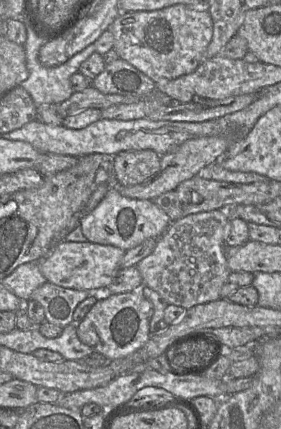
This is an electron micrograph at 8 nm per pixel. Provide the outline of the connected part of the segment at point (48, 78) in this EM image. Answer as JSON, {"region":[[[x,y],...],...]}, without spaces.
{"region":[[[26,20],[24,23],[27,28],[27,39],[24,43],[26,54],[26,65],[29,72],[28,78],[23,81],[20,86],[25,89],[36,106],[42,104],[60,104],[67,100],[73,93],[70,83],[70,77],[79,71],[80,65],[95,52],[95,42],[87,46],[85,49],[75,54],[65,63],[56,67],[44,67],[39,62],[39,50],[51,39],[44,37],[36,28],[36,24],[29,24]]]}

